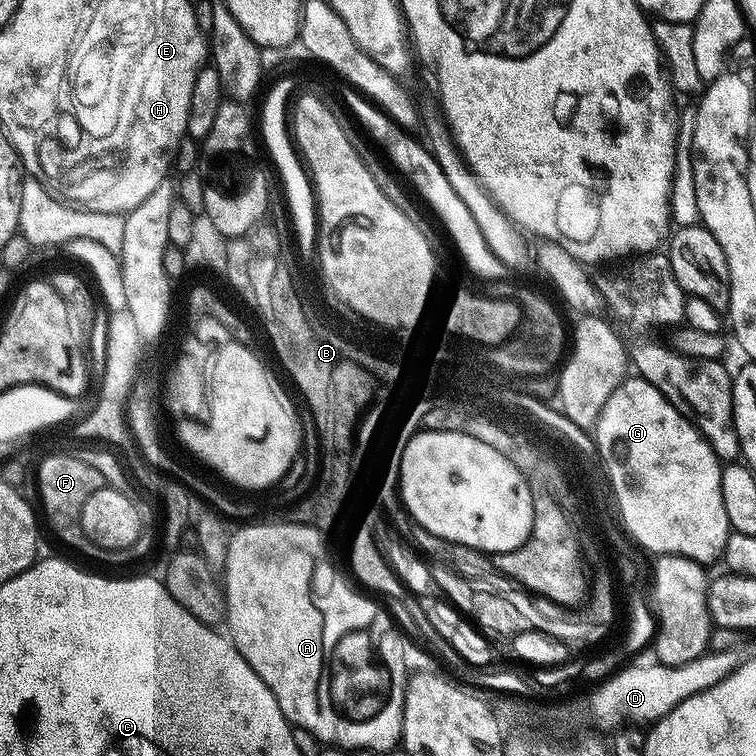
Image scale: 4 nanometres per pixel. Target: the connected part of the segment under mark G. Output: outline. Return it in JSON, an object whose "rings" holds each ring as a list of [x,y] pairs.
{"rings":[[[626,378],[616,387],[614,394],[610,394],[610,398],[606,400],[604,409],[604,419],[600,425],[600,442],[603,444],[605,454],[608,455],[609,461],[613,465],[617,464],[622,471],[628,476],[611,477],[612,494],[615,497],[615,507],[618,509],[618,520],[628,536],[645,553],[659,554],[662,556],[685,556],[694,562],[705,566],[711,565],[711,560],[719,561],[724,555],[724,547],[726,546],[726,538],[729,534],[728,519],[726,518],[726,506],[722,506],[722,490],[720,489],[720,470],[722,461],[714,454],[714,450],[706,442],[706,438],[698,431],[688,420],[680,413],[675,406],[663,396],[650,381],[643,378]]]}

